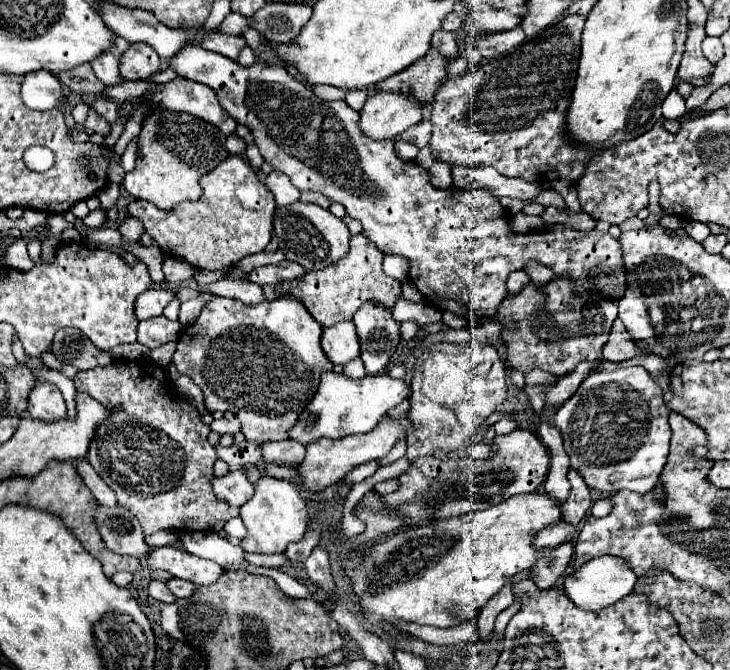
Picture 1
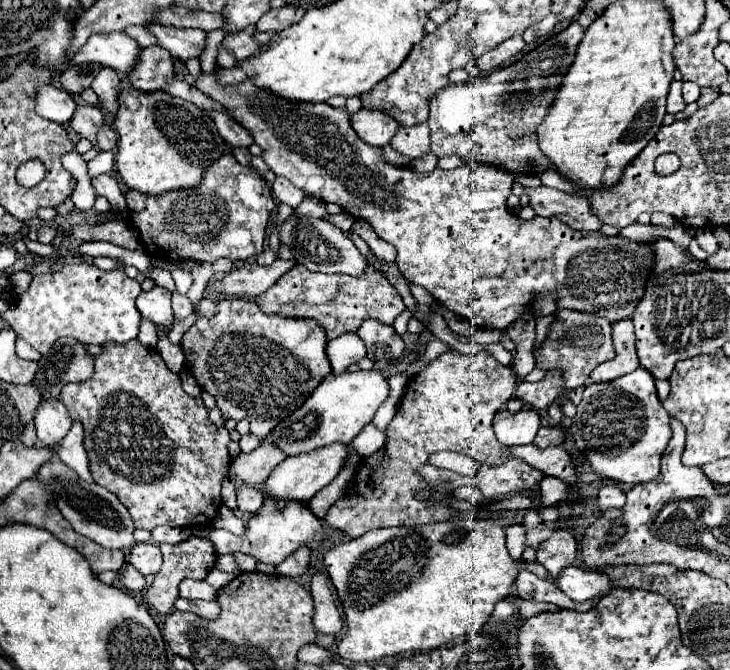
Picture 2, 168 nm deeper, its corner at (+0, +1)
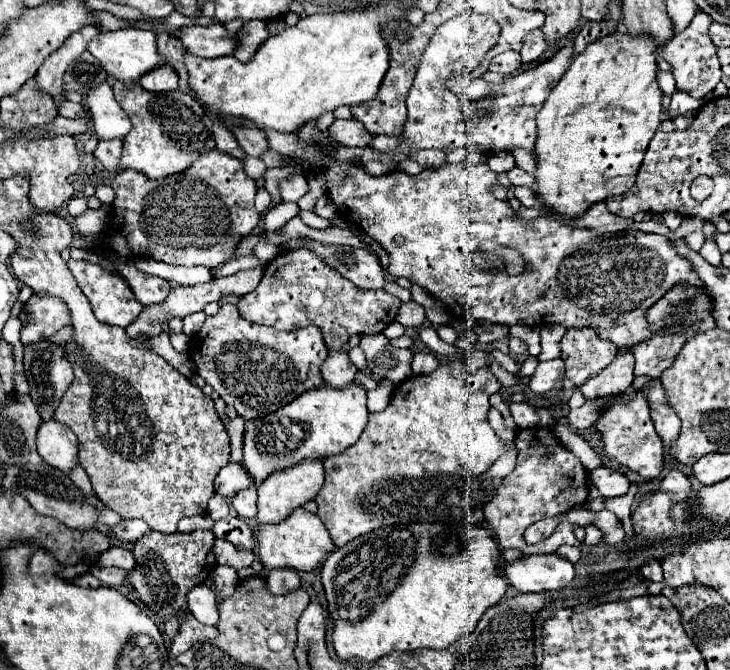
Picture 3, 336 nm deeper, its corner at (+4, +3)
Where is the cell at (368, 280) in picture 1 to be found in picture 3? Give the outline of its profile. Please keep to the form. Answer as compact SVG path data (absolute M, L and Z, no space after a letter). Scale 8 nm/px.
M301 245L291 251L281 251L273 261L269 261L261 283L255 291L239 297L237 309L243 319L257 325L275 327L279 331L295 331L315 325L321 329L327 349L337 351L349 341L351 335L381 333L395 321L399 305L401 301L383 289L365 291L351 285L351 281Z

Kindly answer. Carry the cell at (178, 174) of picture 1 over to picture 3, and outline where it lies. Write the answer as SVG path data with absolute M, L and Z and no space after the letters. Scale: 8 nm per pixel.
M115 81L113 93L123 111L129 113L133 129L123 139L123 169L141 171L147 177L161 179L173 173L181 173L193 161L199 159L201 153L215 149L211 117L191 95L181 91L171 93L147 93L137 81Z

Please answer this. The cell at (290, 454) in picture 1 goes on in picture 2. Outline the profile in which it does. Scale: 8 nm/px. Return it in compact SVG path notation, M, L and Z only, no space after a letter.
M261 443L251 453L241 453L233 459L233 471L235 477L247 485L263 485L269 477L269 473L285 459L287 455L271 443Z

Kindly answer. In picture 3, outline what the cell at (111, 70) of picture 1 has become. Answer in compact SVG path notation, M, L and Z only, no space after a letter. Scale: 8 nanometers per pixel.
M109 83L99 85L99 89L95 89L95 93L91 93L91 97L85 101L91 111L93 131L99 139L125 139L125 135L131 131L131 121L115 101Z

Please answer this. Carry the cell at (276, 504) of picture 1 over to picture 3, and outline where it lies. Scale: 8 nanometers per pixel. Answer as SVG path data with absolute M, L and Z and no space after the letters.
M301 507L279 525L259 525L257 549L259 559L267 569L289 567L295 571L313 571L335 549L335 545L323 521L315 513L309 513Z

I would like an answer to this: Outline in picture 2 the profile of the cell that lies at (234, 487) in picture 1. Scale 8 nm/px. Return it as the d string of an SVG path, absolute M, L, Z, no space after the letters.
M243 483L237 485L237 507L241 511L255 513L263 505L263 501L265 501L265 495L259 489L249 487L249 485L243 485Z

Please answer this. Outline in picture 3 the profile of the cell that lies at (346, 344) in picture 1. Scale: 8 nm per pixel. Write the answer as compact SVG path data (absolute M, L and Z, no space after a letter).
M332 351L327 361L321 365L321 375L325 383L333 389L343 389L354 380L358 369L351 363L347 351Z

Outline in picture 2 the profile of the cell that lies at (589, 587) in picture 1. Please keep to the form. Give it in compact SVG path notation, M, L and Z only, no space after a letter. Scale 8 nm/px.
M565 567L557 579L557 587L575 603L595 601L613 591L609 575L601 571L585 571L581 567Z

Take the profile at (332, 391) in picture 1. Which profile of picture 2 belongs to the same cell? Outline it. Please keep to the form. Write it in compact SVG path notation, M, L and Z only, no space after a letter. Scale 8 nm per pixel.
M375 369L327 375L311 397L273 431L273 443L287 455L305 453L331 443L351 443L361 429L371 423L375 411L389 397L389 381Z

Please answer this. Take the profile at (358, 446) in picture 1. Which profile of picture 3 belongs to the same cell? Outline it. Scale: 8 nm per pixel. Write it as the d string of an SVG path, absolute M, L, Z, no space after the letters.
M303 461L291 469L283 469L283 473L273 473L263 485L257 487L259 493L259 513L257 513L257 523L281 523L285 521L297 507L303 507L307 501L315 499L315 495L321 491L323 485L323 461Z

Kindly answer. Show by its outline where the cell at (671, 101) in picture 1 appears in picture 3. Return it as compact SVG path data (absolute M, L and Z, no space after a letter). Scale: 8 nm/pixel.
M659 69L659 71L657 71L657 83L659 83L659 87L661 87L661 91L663 91L665 95L673 95L673 93L675 93L675 81L673 81L671 73Z

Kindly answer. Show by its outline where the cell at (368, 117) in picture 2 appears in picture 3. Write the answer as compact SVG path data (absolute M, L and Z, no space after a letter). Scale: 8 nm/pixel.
M335 119L329 127L329 137L343 147L367 147L371 141L371 135L363 129L363 123L355 119Z

